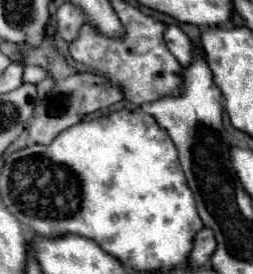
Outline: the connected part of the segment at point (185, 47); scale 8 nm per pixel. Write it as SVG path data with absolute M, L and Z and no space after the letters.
M168 25L168 29L166 29L166 45L168 45L170 53L178 59L178 63L182 67L192 63L192 53L194 53L192 41L188 39L188 35L178 25Z

